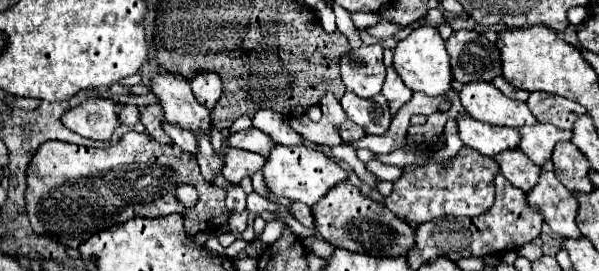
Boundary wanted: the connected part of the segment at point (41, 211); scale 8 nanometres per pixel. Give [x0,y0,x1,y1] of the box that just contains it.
[26,131,230,249]

